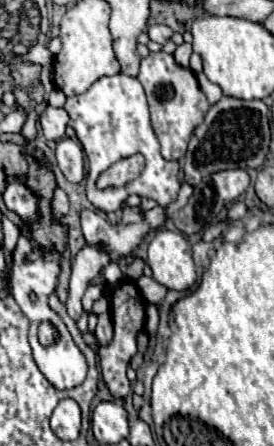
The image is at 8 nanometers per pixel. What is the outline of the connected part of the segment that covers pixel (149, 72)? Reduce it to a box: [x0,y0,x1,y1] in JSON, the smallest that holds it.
[137,51,209,159]

